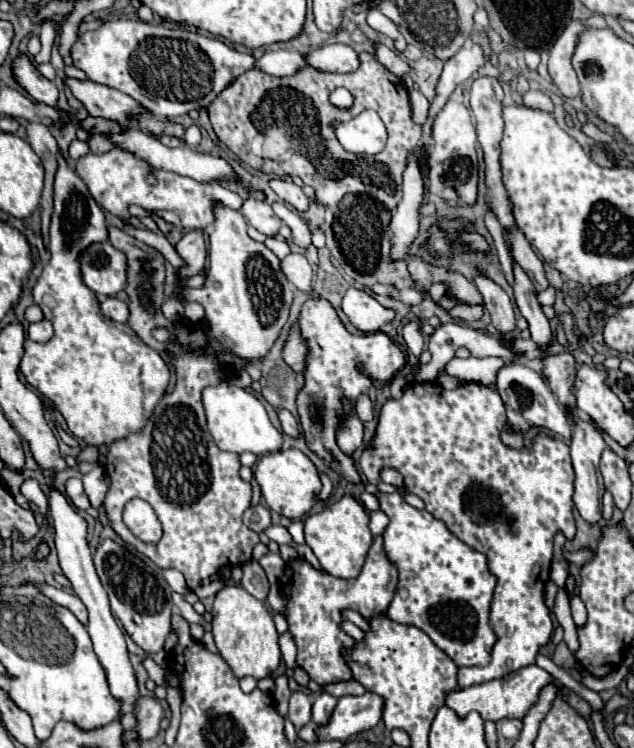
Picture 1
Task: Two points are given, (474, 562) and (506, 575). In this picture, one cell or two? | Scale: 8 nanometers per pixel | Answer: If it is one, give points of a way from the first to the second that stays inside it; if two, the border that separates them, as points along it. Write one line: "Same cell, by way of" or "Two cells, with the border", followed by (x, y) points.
Two cells, with the border (459, 540), (487, 556), (489, 570), (491, 570), (491, 574), (497, 577), (497, 586), (495, 586), (493, 600)

